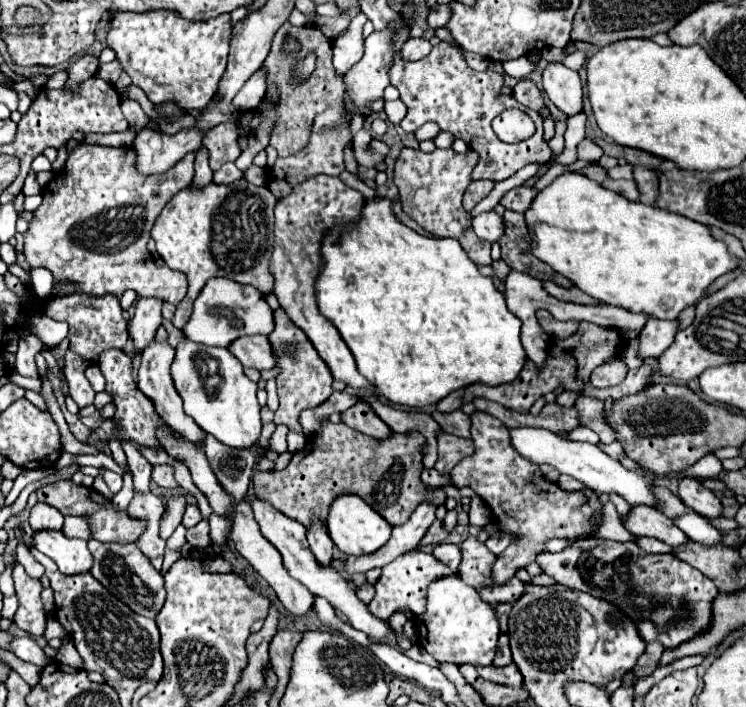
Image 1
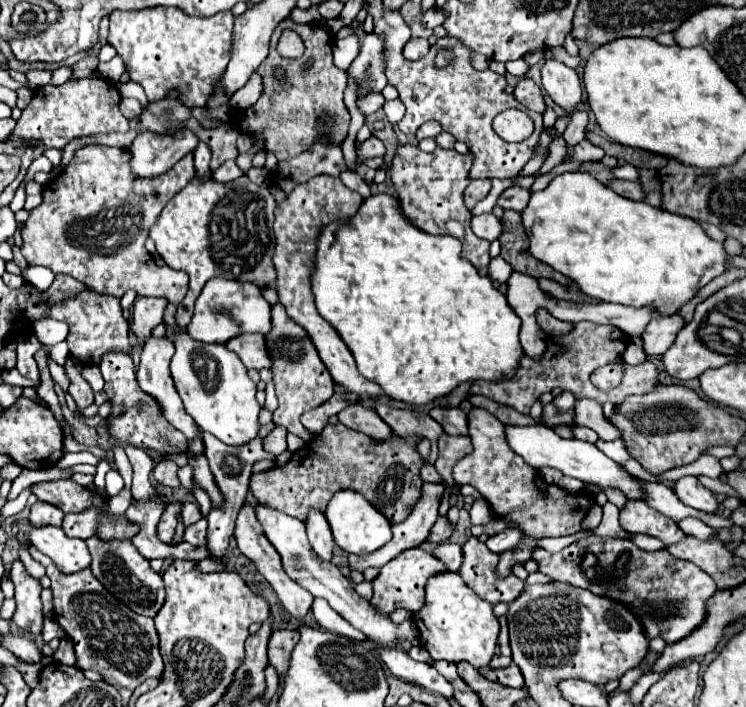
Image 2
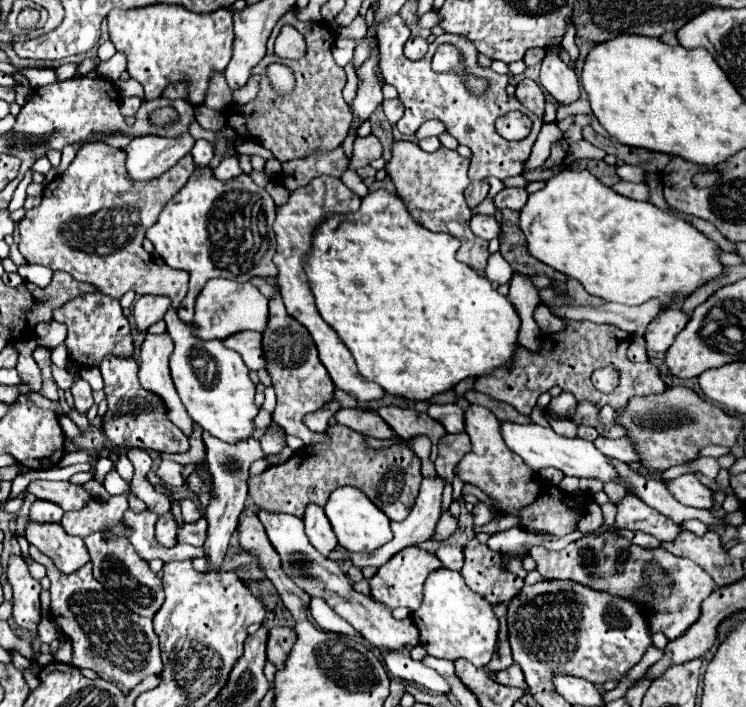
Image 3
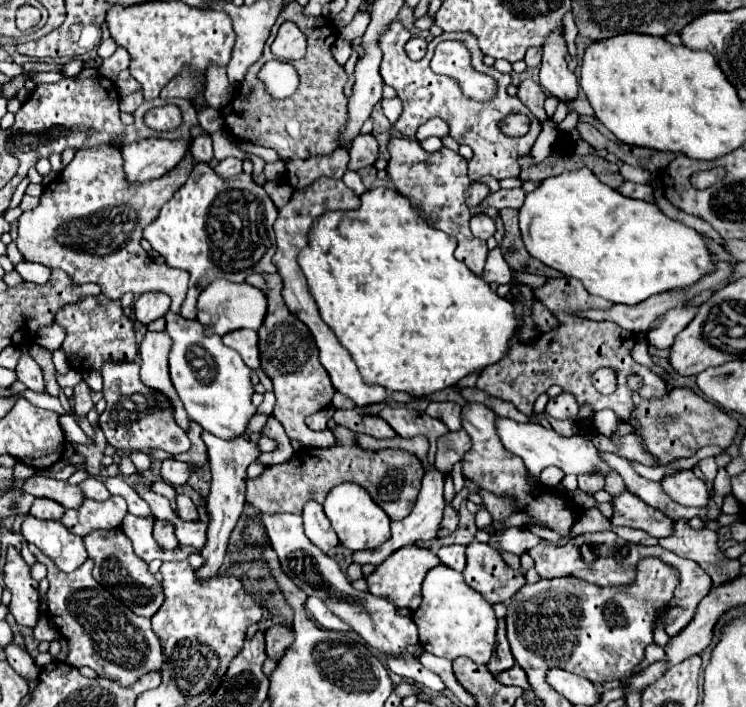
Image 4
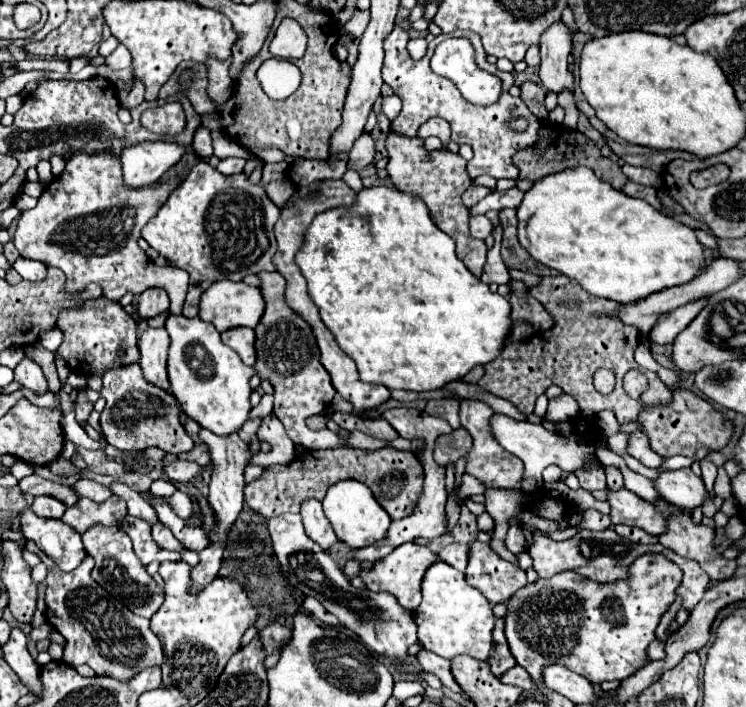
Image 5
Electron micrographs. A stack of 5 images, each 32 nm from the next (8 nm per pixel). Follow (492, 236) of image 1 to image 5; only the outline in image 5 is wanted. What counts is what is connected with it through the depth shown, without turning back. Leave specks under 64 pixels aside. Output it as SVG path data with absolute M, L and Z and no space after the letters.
M472 216L470 218L470 236L472 238L478 238L478 240L484 240L486 236L490 236L492 232L492 224L486 216Z

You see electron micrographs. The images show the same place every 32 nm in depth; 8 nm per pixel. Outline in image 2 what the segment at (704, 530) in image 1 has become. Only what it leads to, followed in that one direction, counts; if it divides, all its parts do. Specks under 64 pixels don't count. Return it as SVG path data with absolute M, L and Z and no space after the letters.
M686 518L686 520L682 520L682 522L680 522L680 530L684 530L684 534L696 536L696 538L700 538L700 540L706 540L706 538L710 538L710 536L716 534L714 528L706 526L706 524L704 524L702 520L698 520L698 518Z

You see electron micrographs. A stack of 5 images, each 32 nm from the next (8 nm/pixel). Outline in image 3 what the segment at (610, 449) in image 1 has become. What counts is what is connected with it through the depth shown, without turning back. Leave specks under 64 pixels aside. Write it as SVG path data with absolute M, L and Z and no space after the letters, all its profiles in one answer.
M598 436L594 440L594 446L606 454L606 456L612 456L612 458L618 458L622 462L642 462L642 456L636 452L636 444L632 442L632 438L618 438L618 440L610 440L610 438L604 438L604 436Z

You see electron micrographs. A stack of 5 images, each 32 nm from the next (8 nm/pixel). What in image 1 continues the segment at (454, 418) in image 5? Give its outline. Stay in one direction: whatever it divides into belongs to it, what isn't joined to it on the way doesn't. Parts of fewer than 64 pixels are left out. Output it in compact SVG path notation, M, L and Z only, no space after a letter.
M434 410L432 418L436 418L440 428L444 432L448 432L448 434L462 436L462 438L470 436L470 416L464 414L462 410L454 410L454 412L438 412L438 410Z

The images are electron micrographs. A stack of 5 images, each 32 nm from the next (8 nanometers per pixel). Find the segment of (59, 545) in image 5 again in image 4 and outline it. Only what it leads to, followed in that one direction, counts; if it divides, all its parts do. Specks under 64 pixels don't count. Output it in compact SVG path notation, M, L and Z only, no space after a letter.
M26 514L22 522L22 534L48 558L52 558L62 572L76 570L88 558L82 538L68 532L68 528L64 528L64 524L58 520L36 520Z

